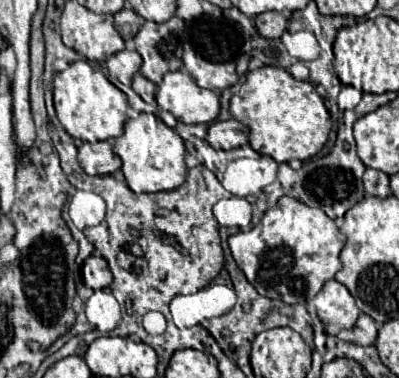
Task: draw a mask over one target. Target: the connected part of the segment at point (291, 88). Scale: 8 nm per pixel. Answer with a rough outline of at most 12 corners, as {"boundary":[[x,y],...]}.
{"boundary":[[272,65],[246,75],[230,113],[278,163],[326,145],[330,113],[310,81]]}

